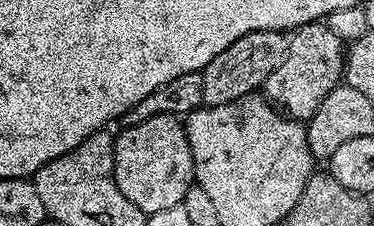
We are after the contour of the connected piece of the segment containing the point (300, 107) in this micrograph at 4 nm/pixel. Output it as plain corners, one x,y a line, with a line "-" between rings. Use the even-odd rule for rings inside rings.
325,23
301,26
288,38
288,42
287,55
283,63
279,63
279,67
275,67
275,71
271,71
271,75
265,80
263,93
278,110
284,111
294,121
305,123
315,115
321,100
342,80
346,50
335,31
331,31

